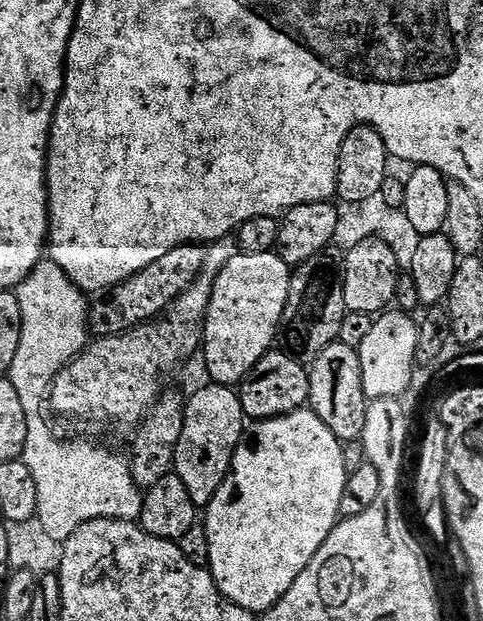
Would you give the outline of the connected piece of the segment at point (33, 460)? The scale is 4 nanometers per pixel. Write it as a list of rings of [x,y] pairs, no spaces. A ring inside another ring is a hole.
[[[31,436],[31,444],[25,442],[25,450],[21,457],[29,466],[29,474],[33,474],[33,482],[37,482],[39,499],[37,515],[46,525],[46,534],[52,542],[65,542],[78,528],[90,520],[129,520],[138,521],[143,514],[144,493],[135,484],[134,479],[127,480],[123,476],[123,468],[115,464],[115,460],[103,460],[103,456],[95,456],[95,452],[67,452],[67,448],[59,448],[59,444],[51,444],[47,436]]]

